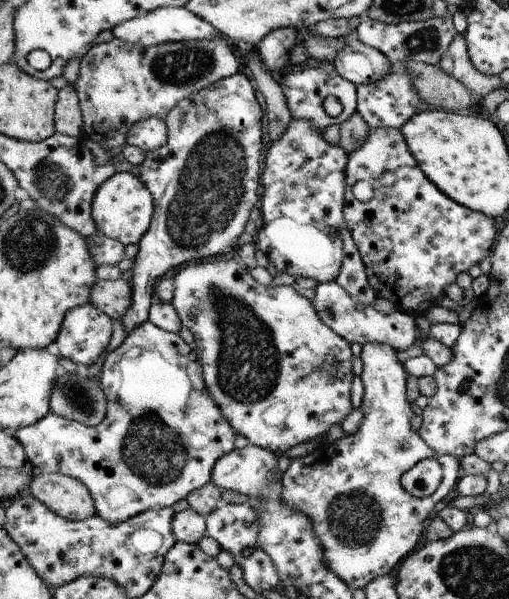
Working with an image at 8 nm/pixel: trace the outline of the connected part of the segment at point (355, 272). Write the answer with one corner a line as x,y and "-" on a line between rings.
343,229
341,239
345,243
346,262
343,263
343,269
336,283
341,284
342,288
345,288
359,303
372,305
377,299
377,294
369,286
365,265
361,259
361,253
357,249
357,243
353,241
351,231

